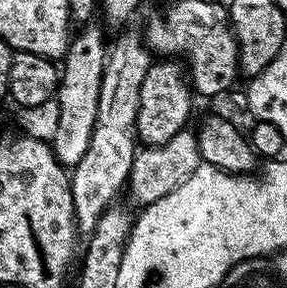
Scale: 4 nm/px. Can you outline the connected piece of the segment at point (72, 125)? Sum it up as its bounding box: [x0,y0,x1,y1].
[49,26,108,169]

